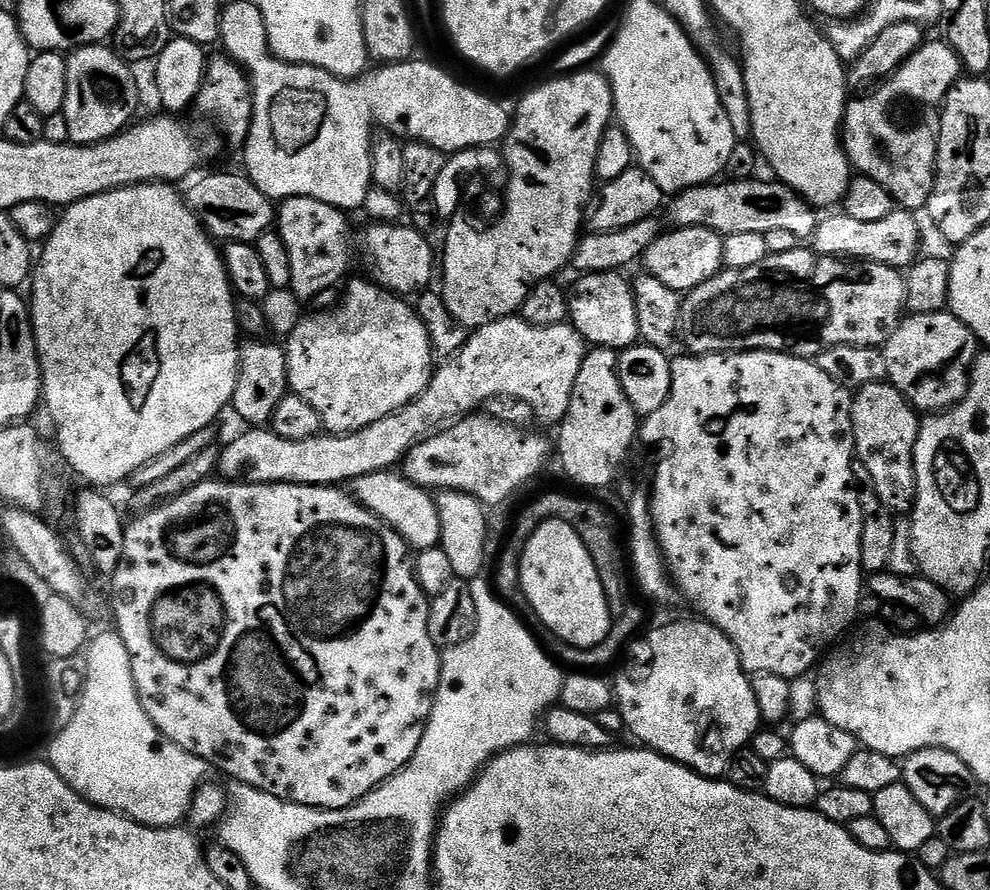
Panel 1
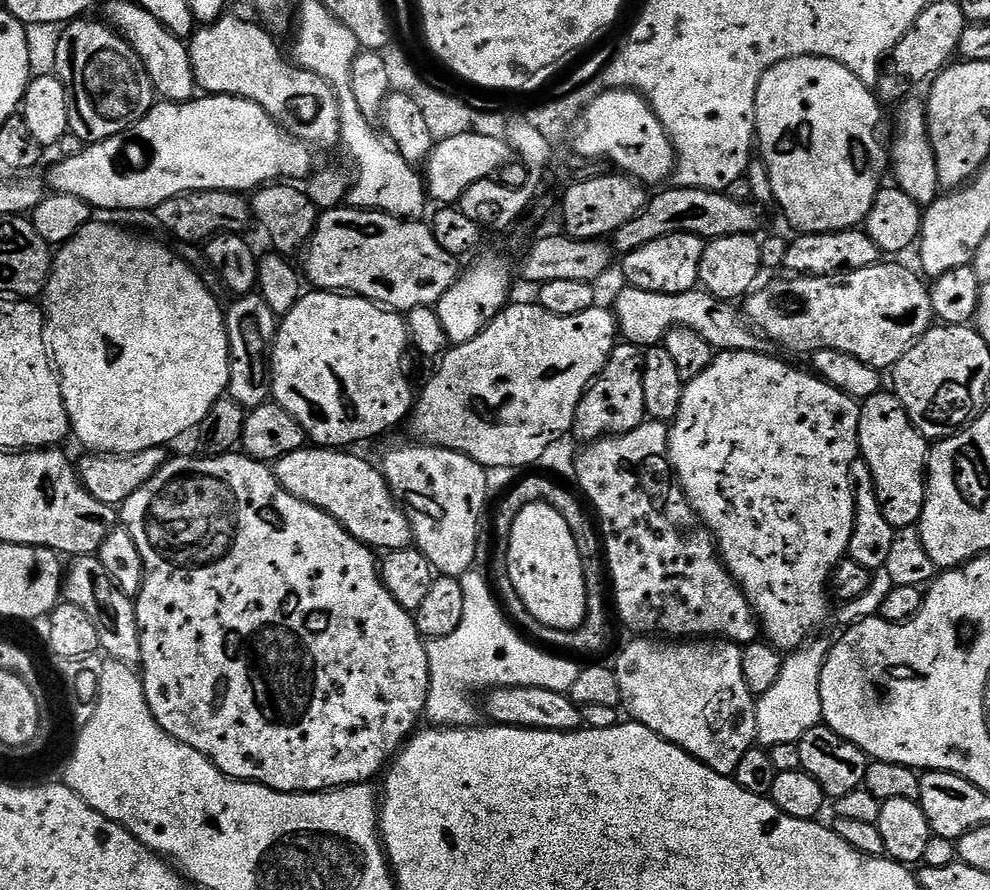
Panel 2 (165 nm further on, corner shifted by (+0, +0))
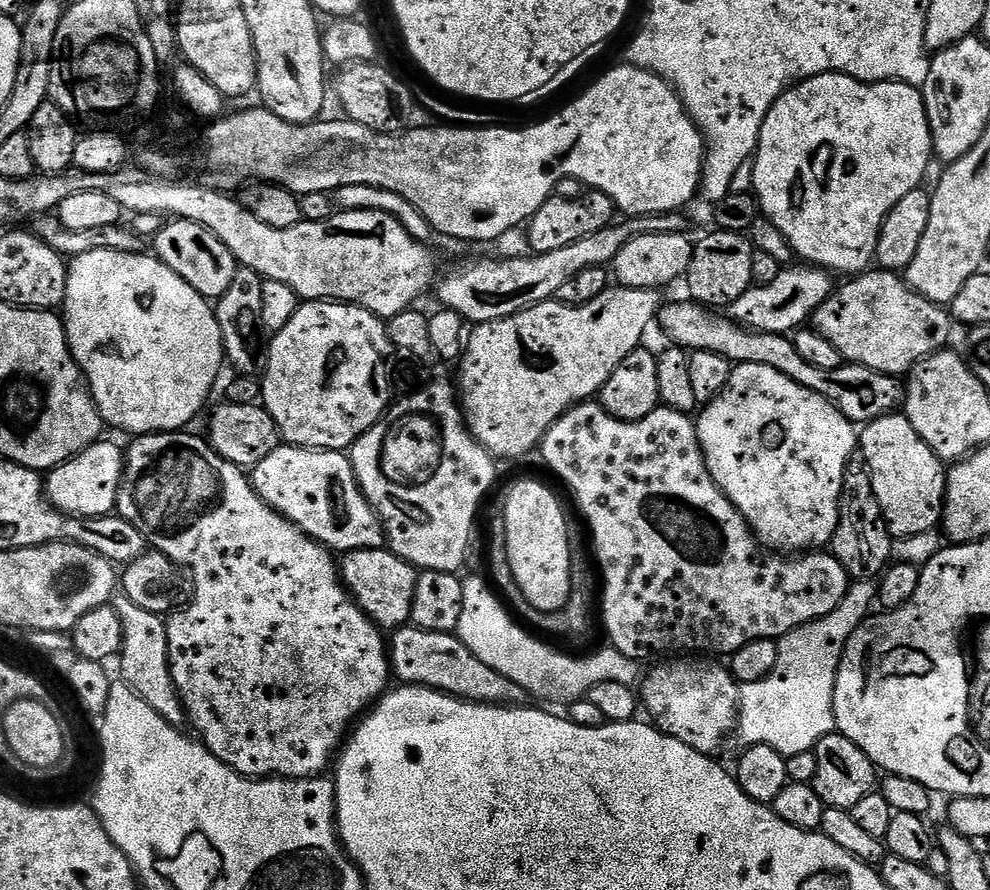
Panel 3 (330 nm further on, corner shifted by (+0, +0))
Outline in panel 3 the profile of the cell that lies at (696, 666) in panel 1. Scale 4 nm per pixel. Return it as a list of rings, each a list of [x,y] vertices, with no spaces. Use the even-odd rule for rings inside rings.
[[[672,658],[669,664],[660,664],[638,688],[638,696],[642,701],[642,708],[648,711],[647,719],[655,727],[668,736],[686,742],[694,750],[705,754],[716,754],[724,744],[728,735],[733,735],[740,715],[740,689],[738,681],[733,678],[731,671],[724,668],[723,663],[713,662],[708,658]]]

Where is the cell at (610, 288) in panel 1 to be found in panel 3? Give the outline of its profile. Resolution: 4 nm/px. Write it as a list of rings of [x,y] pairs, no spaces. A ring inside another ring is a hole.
[[[665,303],[658,317],[658,328],[672,339],[669,341],[677,348],[692,352],[710,350],[714,354],[722,354],[732,361],[733,365],[770,366],[770,370],[778,370],[778,374],[786,374],[786,378],[798,382],[798,386],[806,386],[822,394],[846,419],[857,426],[866,425],[871,420],[883,416],[891,416],[903,409],[906,388],[901,377],[847,362],[834,370],[822,370],[822,366],[810,366],[810,362],[804,361],[798,354],[795,339],[787,335],[779,336],[769,332],[756,332],[753,328],[744,328],[719,311],[703,304],[687,303]]]

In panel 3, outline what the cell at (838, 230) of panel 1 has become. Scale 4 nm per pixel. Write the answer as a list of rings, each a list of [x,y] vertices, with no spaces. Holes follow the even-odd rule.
[[[797,266],[785,267],[770,282],[770,286],[753,286],[738,298],[738,302],[728,305],[726,315],[729,320],[736,321],[737,324],[743,325],[744,328],[753,328],[756,332],[769,332],[770,334],[795,333],[803,329],[804,324],[813,319],[816,309],[826,302],[834,291],[833,273],[815,266]]]

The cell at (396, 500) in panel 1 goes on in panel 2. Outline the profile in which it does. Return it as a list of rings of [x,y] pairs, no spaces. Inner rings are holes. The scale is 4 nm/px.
[[[305,446],[294,450],[294,454],[286,454],[280,460],[275,461],[274,475],[277,482],[287,492],[294,494],[294,498],[330,514],[330,518],[334,518],[350,535],[358,538],[358,542],[368,545],[369,548],[373,550],[384,548],[385,553],[390,553],[409,547],[413,543],[412,527],[406,514],[392,496],[392,491],[389,490],[388,483],[384,480],[383,471],[377,465],[375,468],[370,461],[363,460],[360,456],[351,456],[350,453],[351,451],[348,450],[323,446]]]

